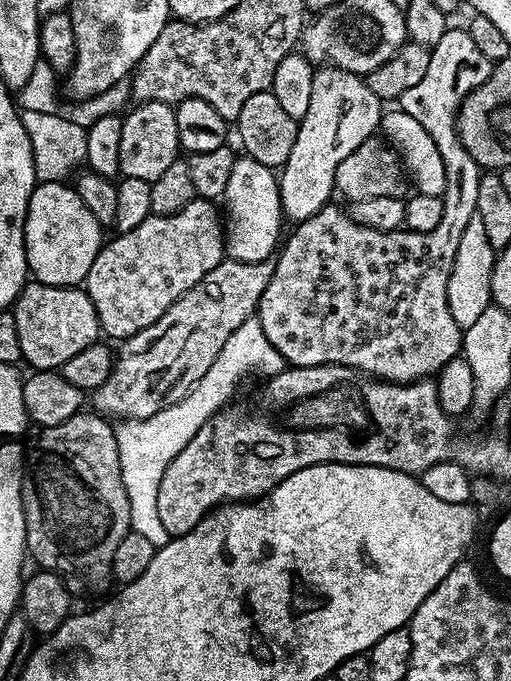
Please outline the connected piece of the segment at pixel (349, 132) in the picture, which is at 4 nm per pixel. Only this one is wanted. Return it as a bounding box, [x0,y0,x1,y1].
[278,66,382,221]

